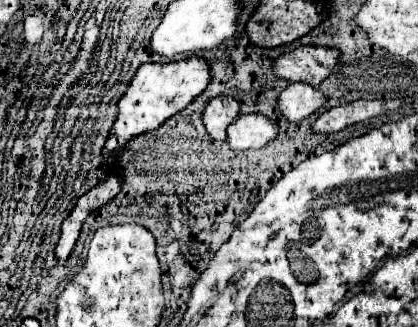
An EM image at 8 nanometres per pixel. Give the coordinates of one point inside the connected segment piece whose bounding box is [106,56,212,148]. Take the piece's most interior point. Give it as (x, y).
(159, 91)

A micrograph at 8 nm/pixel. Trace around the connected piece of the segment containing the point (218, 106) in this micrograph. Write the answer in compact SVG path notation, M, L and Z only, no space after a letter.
M218 96L206 106L202 122L214 140L224 142L226 128L228 124L232 124L232 120L236 120L236 116L240 116L240 104L232 96Z

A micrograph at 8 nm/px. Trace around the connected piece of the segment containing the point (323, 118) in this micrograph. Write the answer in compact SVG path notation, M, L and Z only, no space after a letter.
M356 100L350 104L342 104L336 108L330 108L328 112L320 114L312 126L314 132L338 132L344 130L346 126L358 124L358 122L368 122L372 116L382 114L384 110L388 110L388 106L384 106L378 100Z

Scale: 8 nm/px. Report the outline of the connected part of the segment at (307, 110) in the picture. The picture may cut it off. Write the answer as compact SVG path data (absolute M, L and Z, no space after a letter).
M302 82L290 84L278 98L278 106L284 118L290 122L300 122L310 118L326 104L328 104L328 98L320 90Z

